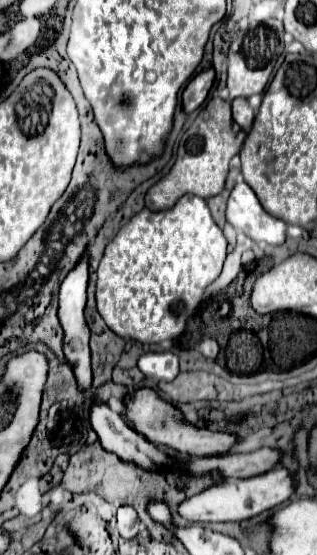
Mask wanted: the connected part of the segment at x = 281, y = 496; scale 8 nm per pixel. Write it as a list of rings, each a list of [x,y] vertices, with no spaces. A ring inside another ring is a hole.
[[[271,469],[267,473],[249,477],[249,479],[227,479],[219,485],[203,489],[201,493],[187,497],[177,505],[177,513],[191,521],[191,523],[231,523],[231,521],[245,521],[251,519],[267,509],[277,507],[279,503],[287,501],[295,491],[295,481],[287,469]]]

